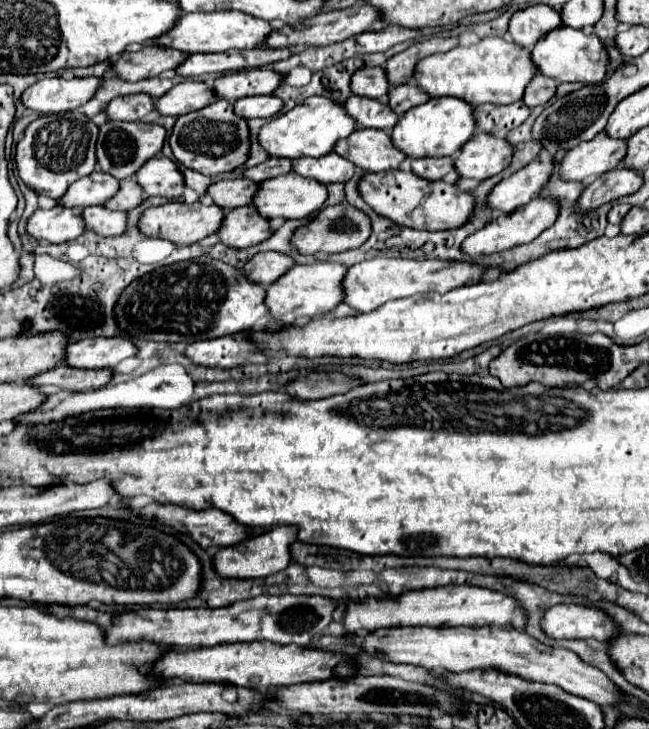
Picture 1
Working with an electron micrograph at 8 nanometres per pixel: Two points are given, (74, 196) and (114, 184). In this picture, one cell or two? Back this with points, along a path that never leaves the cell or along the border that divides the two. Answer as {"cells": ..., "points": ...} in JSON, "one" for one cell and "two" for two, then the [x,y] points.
{"cells":"one","points":[[105,192]]}

